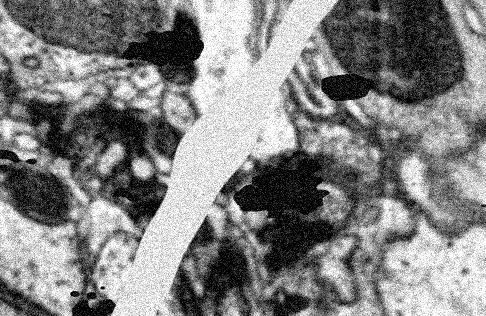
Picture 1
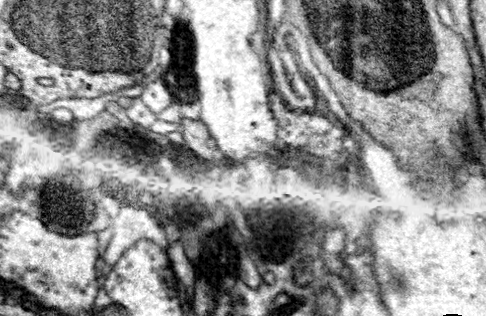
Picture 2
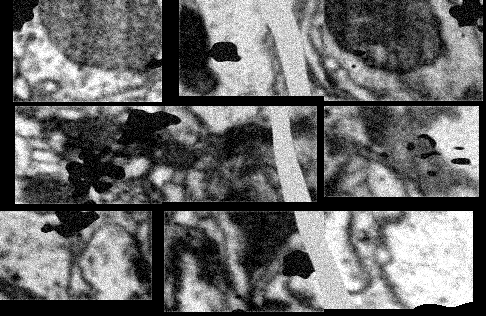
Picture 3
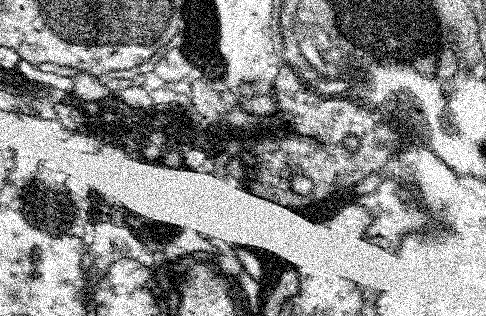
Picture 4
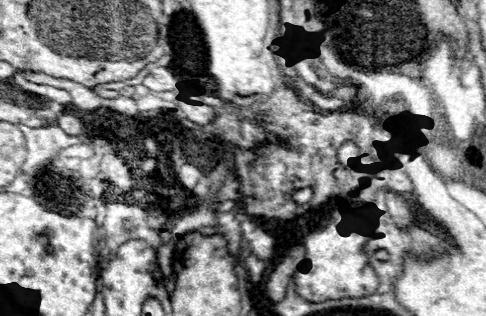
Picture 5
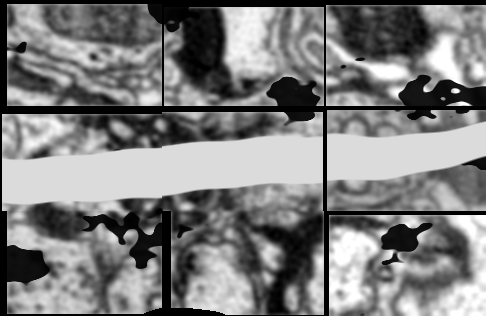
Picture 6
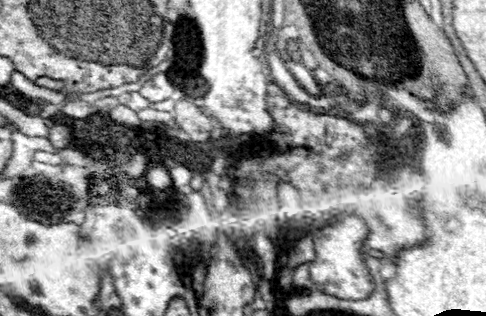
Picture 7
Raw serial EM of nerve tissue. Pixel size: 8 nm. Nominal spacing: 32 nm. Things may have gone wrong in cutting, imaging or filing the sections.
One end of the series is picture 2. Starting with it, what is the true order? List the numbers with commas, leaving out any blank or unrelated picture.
2, 1, 3, 7, 4, 5, 6

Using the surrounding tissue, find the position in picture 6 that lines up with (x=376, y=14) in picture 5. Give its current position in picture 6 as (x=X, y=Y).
(x=380, y=11)

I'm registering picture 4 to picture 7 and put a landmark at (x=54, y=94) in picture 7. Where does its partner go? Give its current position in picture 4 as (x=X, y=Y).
(x=62, y=79)

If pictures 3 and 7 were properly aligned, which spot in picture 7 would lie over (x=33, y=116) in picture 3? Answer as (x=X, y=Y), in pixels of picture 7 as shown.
(x=39, y=114)

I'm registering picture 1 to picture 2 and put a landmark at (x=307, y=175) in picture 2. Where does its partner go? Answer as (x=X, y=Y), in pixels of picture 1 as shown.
(x=339, y=185)

